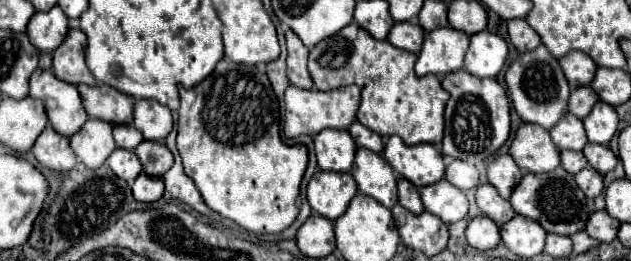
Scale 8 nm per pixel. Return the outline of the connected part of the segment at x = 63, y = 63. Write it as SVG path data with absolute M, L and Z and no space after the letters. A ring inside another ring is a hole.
M69 19L68 27L69 33L65 41L53 53L55 77L73 85L79 85L79 83L93 85L97 81L85 63L87 35L81 31L79 19Z

